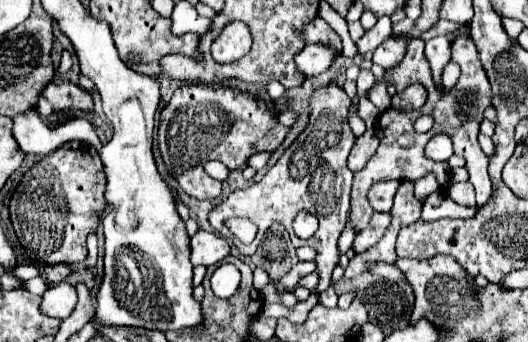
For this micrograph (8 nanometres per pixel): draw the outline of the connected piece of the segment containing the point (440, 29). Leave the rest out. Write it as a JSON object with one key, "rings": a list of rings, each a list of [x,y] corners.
{"rings":[[[439,19],[437,21],[437,24],[435,24],[433,28],[430,28],[429,30],[427,30],[427,32],[421,34],[420,39],[427,41],[433,37],[446,35],[453,32],[454,30],[459,30],[463,27],[470,27],[470,24],[455,24],[454,22],[451,22],[449,20]]]}

